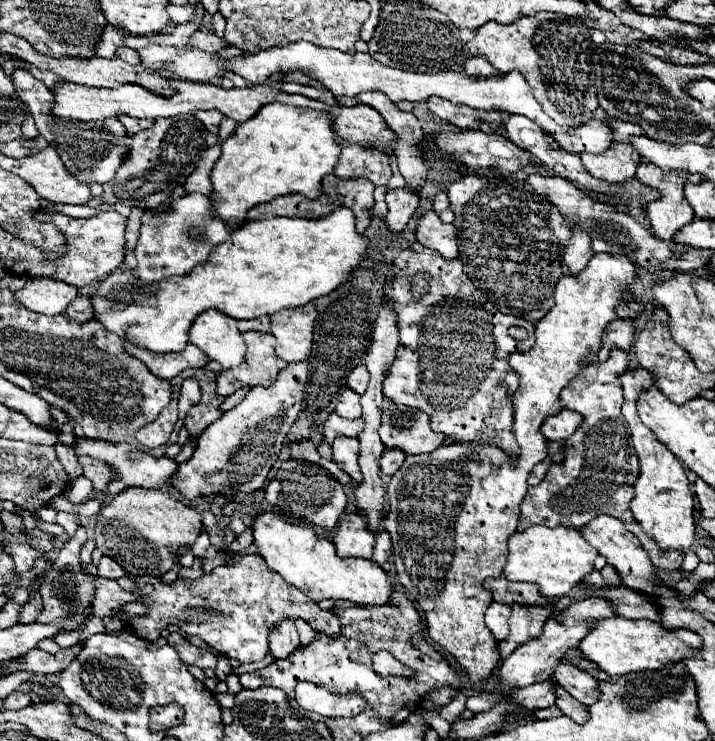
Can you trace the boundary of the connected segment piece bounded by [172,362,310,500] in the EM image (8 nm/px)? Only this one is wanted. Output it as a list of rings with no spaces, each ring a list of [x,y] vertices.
[[[292,362],[282,372],[272,386],[254,386],[242,404],[224,412],[222,418],[212,422],[208,430],[198,438],[198,448],[194,456],[180,464],[172,478],[186,498],[196,500],[198,496],[212,496],[224,486],[234,486],[238,492],[254,492],[264,488],[272,466],[278,462],[282,446],[286,444],[286,434],[292,420],[300,414],[304,386],[310,378],[308,362]]]

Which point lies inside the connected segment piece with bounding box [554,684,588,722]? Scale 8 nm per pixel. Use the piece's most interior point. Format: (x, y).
(568, 704)

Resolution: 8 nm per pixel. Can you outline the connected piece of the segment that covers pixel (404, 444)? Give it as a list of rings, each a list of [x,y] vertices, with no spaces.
[[[390,404],[382,414],[380,438],[386,448],[400,448],[406,454],[428,454],[446,440],[444,434],[430,428],[428,414],[396,404]]]

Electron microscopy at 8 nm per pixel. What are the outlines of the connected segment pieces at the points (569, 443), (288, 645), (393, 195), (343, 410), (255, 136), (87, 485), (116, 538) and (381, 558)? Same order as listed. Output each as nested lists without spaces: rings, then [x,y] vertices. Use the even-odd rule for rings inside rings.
[[[612,348],[608,360],[588,364],[560,394],[562,406],[584,416],[582,426],[564,442],[566,458],[562,464],[548,468],[544,482],[529,486],[520,504],[518,530],[526,530],[534,524],[574,526],[588,524],[596,514],[612,514],[620,518],[628,528],[636,524],[630,512],[630,500],[634,494],[636,474],[640,466],[636,452],[632,450],[630,430],[620,412],[622,408],[622,384],[620,376],[630,368],[630,354],[622,348]]]
[[[284,616],[276,626],[272,626],[270,650],[274,658],[288,658],[288,654],[292,654],[292,650],[296,650],[298,644],[300,644],[298,632],[288,616]]]
[[[404,186],[404,188],[392,188],[386,192],[386,204],[388,204],[388,214],[386,222],[392,232],[402,232],[406,222],[414,216],[414,210],[418,208],[420,196],[416,190]]]
[[[346,388],[340,396],[340,402],[334,408],[336,414],[344,416],[344,418],[360,418],[362,416],[362,408],[360,408],[360,394],[356,394],[354,390]]]
[[[272,102],[272,104],[262,106],[262,108],[258,110],[256,118],[250,118],[248,122],[238,124],[236,132],[230,134],[230,136],[222,142],[222,156],[218,158],[218,162],[216,162],[214,168],[212,168],[212,186],[214,186],[214,192],[212,192],[210,200],[212,200],[212,204],[214,204],[214,214],[220,216],[220,218],[226,220],[226,222],[232,220],[232,218],[236,218],[236,220],[246,220],[246,212],[248,212],[252,206],[262,204],[262,202],[268,202],[268,200],[272,200],[272,198],[276,198],[276,196],[282,196],[282,194],[300,192],[300,194],[304,194],[304,196],[308,196],[308,198],[318,198],[318,196],[322,194],[322,178],[324,178],[326,174],[330,174],[330,172],[334,170],[334,166],[338,164],[338,160],[340,160],[340,144],[336,142],[338,134],[336,134],[336,130],[334,130],[332,124],[334,124],[332,114],[316,112],[316,110],[310,110],[310,108],[296,108],[296,106],[288,106],[288,104],[280,104],[280,102]]]
[[[81,476],[75,480],[66,490],[68,500],[73,504],[80,504],[87,500],[92,492],[92,483],[90,480]]]
[[[132,486],[116,494],[102,510],[104,526],[96,526],[96,548],[110,558],[116,558],[128,574],[162,576],[176,562],[178,548],[194,544],[202,532],[202,516],[198,510],[178,502],[168,492]]]
[[[380,528],[380,530],[376,532],[376,546],[374,546],[374,556],[372,556],[372,560],[378,562],[380,566],[384,566],[384,562],[386,562],[388,556],[390,556],[390,548],[392,548],[390,534],[386,532],[386,528]]]

